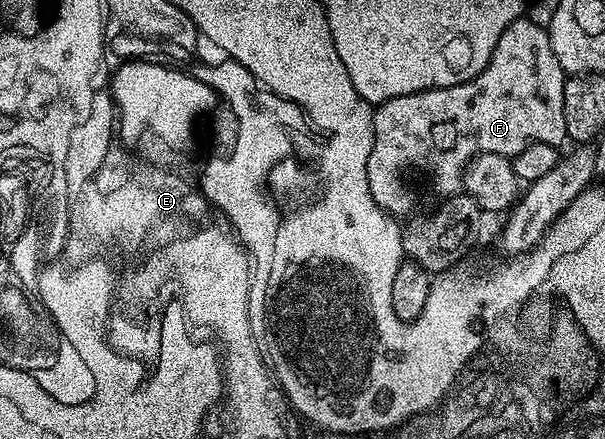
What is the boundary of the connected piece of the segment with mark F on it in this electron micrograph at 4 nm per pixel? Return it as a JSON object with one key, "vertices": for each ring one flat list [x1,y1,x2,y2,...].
{"vertices":[[526,20,513,21,507,27,504,35,500,35,500,43,496,43,496,51,492,55,492,59,486,64,484,71,480,71,480,75,476,75,472,80,443,89,425,89,419,93,400,95,396,99,388,99,374,109,374,142,372,143,374,157,368,155,368,171,366,174,368,175,368,187,374,185,374,189,370,193,378,193,378,197,375,199,377,204,382,201,379,207,383,209,385,205,390,205,390,208,386,211,388,214,394,209,406,210,406,201,410,201,410,197,421,198,425,193,457,194,463,188,462,175,466,172,466,164,472,160,476,153,495,153,512,159,532,143,548,143,558,147,561,146,561,141,565,142,567,140,566,128,564,127,564,83,567,74,562,72,560,63,552,51,549,32,543,26,541,29,536,22]]}

